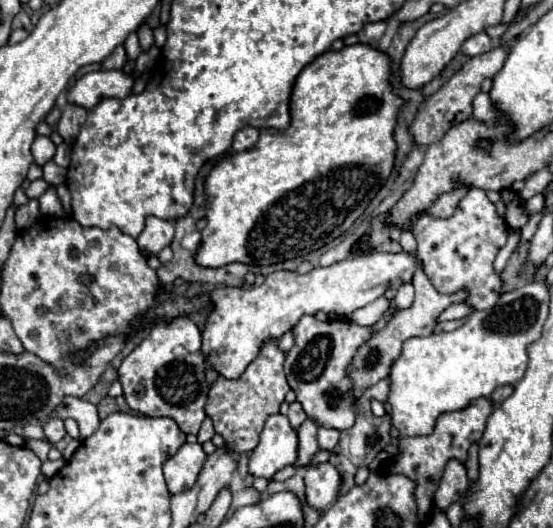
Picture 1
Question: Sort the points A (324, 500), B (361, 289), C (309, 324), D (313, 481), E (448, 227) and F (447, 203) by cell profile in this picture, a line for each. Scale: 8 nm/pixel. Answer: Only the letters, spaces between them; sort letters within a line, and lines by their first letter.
A D
B
C
E
F

